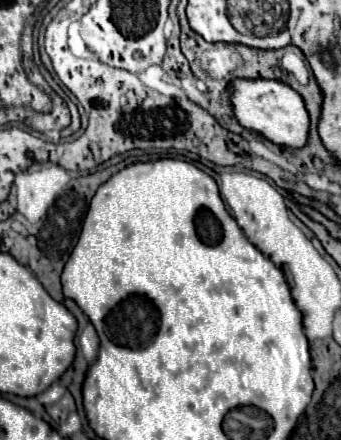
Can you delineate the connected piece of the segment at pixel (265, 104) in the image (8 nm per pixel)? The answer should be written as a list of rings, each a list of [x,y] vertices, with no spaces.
[[[235,79],[229,89],[229,99],[235,107],[235,117],[245,129],[265,135],[269,141],[285,147],[305,147],[309,137],[309,111],[303,97],[281,81],[267,79]]]

